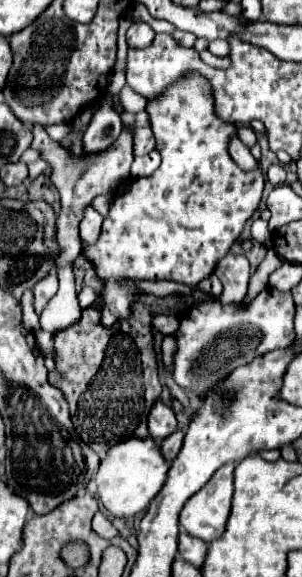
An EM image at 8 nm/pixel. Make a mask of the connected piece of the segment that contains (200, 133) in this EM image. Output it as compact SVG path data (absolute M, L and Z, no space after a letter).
M188 73L182 81L178 81L178 85L168 87L162 97L148 101L146 111L150 115L150 127L156 129L156 149L162 155L162 163L150 177L128 179L128 183L114 193L98 241L82 241L82 251L94 265L96 277L102 283L100 323L104 327L114 325L120 319L128 319L132 315L132 305L144 293L134 285L126 285L126 281L170 279L182 283L184 275L194 275L194 283L198 283L212 275L218 261L226 257L230 247L240 239L246 221L260 207L264 191L262 167L258 165L254 171L242 171L228 155L228 139L236 133L236 127L214 115L214 101L210 97L208 83L200 75Z

